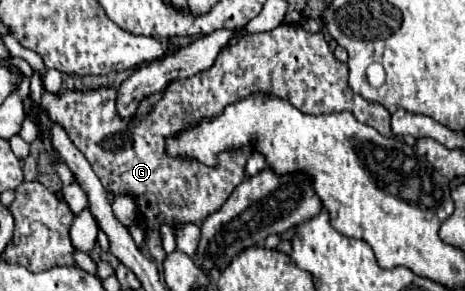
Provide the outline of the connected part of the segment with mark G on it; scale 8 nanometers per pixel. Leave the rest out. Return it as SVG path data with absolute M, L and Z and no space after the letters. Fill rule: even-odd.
M279 24L269 32L243 34L217 56L209 70L167 84L161 98L151 106L151 112L139 118L139 122L135 122L135 116L127 120L119 116L115 108L117 88L111 86L95 90L63 90L59 94L43 92L41 106L49 118L55 118L55 122L65 128L71 142L85 154L105 190L135 200L137 218L147 230L145 248L157 262L163 262L167 254L161 242L161 226L167 224L173 230L179 230L183 224L201 226L209 214L217 212L227 202L235 186L247 178L245 164L255 152L255 144L245 144L243 148L221 152L217 166L207 168L205 164L199 164L199 160L187 156L169 156L165 140L201 120L213 120L227 104L237 104L251 94L291 100L303 114L317 116L347 110L359 122L373 126L379 134L395 138L387 108L353 92L347 84L347 64L335 58L323 32L311 34L301 24Z

